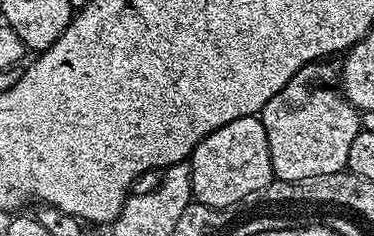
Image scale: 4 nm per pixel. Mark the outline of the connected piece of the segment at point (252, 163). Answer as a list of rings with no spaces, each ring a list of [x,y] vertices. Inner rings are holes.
[[[258,115],[237,118],[209,134],[191,151],[189,161],[192,166],[192,194],[196,201],[211,208],[231,210],[234,204],[243,204],[253,190],[261,190],[273,179],[271,159],[269,158],[269,142],[265,134],[265,126]]]

